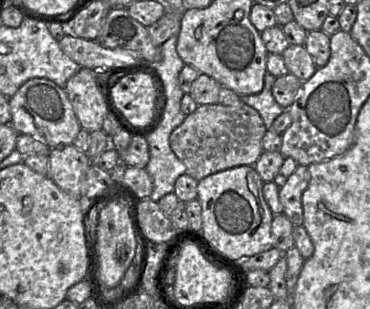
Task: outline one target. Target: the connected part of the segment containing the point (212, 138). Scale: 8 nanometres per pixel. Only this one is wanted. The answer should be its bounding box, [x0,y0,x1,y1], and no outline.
[169,98,267,181]

